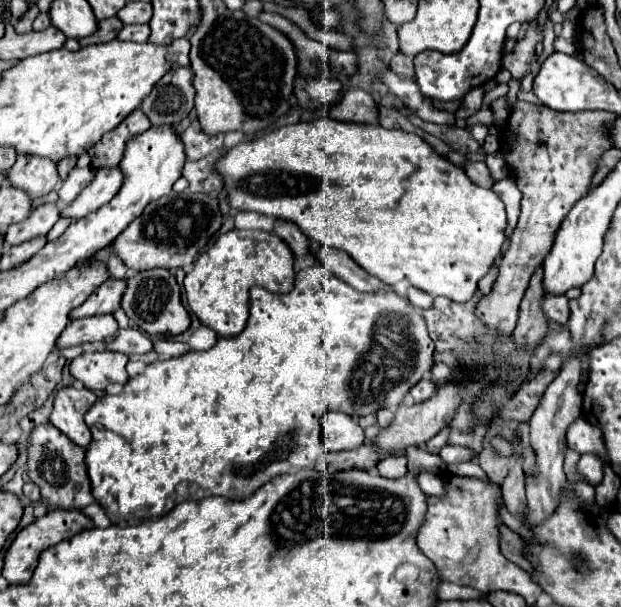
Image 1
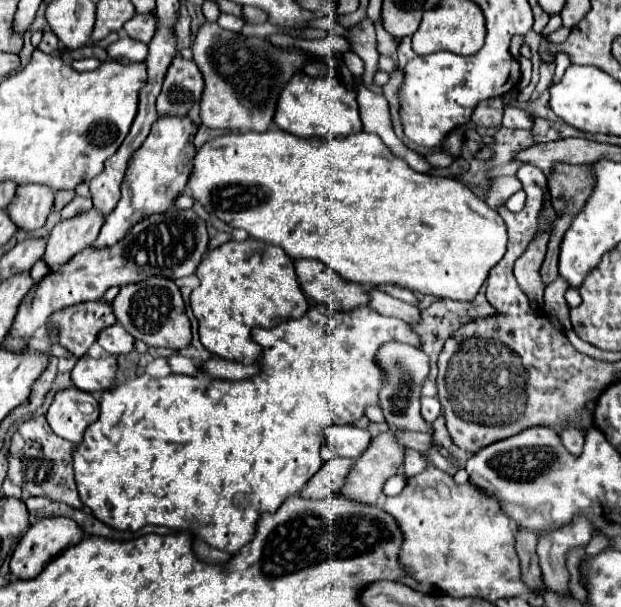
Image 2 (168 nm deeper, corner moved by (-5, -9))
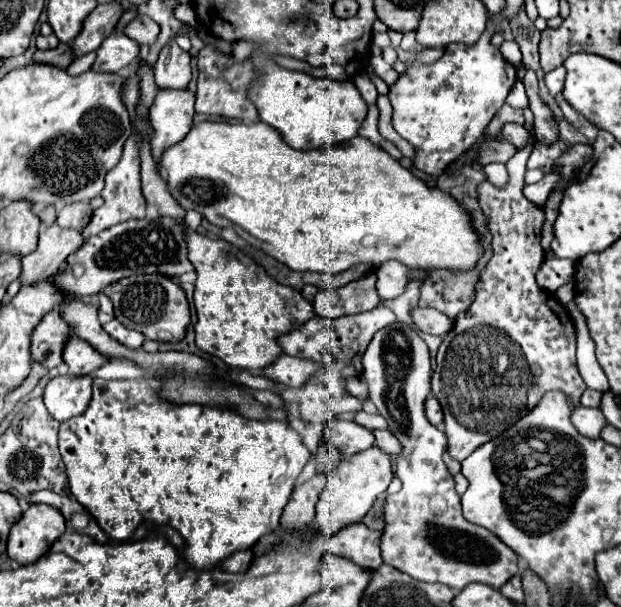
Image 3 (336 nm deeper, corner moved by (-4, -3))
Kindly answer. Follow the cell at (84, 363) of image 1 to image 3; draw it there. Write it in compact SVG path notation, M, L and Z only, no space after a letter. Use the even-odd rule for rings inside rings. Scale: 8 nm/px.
M76 335L68 337L68 341L64 345L62 359L68 365L72 375L88 375L106 363L104 355L100 355L94 347L90 347L90 343L82 341Z

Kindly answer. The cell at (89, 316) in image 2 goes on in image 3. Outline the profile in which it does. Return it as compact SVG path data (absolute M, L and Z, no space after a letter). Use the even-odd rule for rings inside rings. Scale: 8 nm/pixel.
M58 309L50 311L40 325L32 333L32 361L40 363L46 369L54 369L62 363L62 349L64 349L64 339L68 339L72 331L60 317Z

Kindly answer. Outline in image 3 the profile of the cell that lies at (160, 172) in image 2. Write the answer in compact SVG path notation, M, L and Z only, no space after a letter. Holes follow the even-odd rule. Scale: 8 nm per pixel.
M158 89L150 107L150 119L156 127L156 135L152 137L152 153L156 155L156 161L164 147L184 139L186 131L192 127L194 101L196 97L188 89Z

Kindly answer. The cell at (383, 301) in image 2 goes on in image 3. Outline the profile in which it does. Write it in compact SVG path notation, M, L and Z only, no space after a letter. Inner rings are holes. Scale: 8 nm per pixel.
M416 307L412 311L412 319L414 319L416 329L430 333L430 335L440 335L440 337L444 337L454 327L454 319L450 319L448 315L436 311L436 309Z

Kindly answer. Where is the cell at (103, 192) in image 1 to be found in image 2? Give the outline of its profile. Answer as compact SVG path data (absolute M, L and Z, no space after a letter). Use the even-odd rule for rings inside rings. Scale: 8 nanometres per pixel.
M91 207L89 213L81 213L57 223L47 239L47 249L43 255L47 265L65 265L65 261L69 261L73 253L79 253L81 249L89 247L97 239L103 221L105 215L99 209Z

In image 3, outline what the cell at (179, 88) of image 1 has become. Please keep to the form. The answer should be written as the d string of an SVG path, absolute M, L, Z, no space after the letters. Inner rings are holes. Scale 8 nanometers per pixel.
M168 41L154 63L154 79L164 89L186 89L192 79L190 53L182 51L174 41Z

